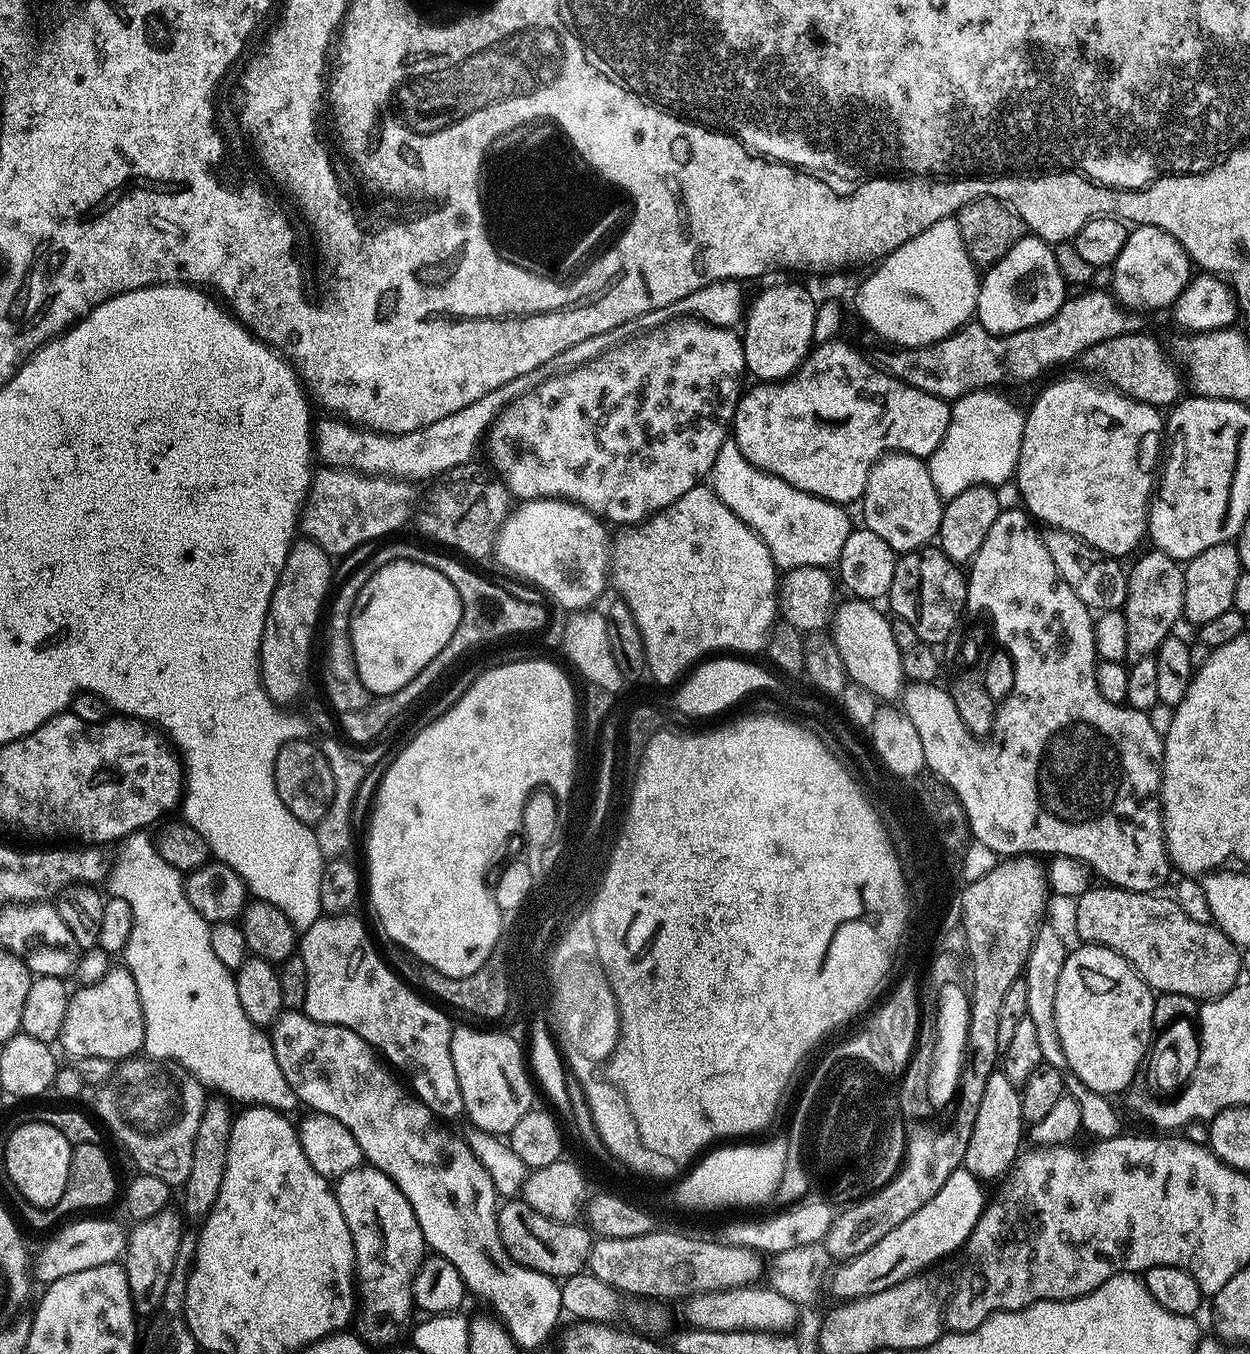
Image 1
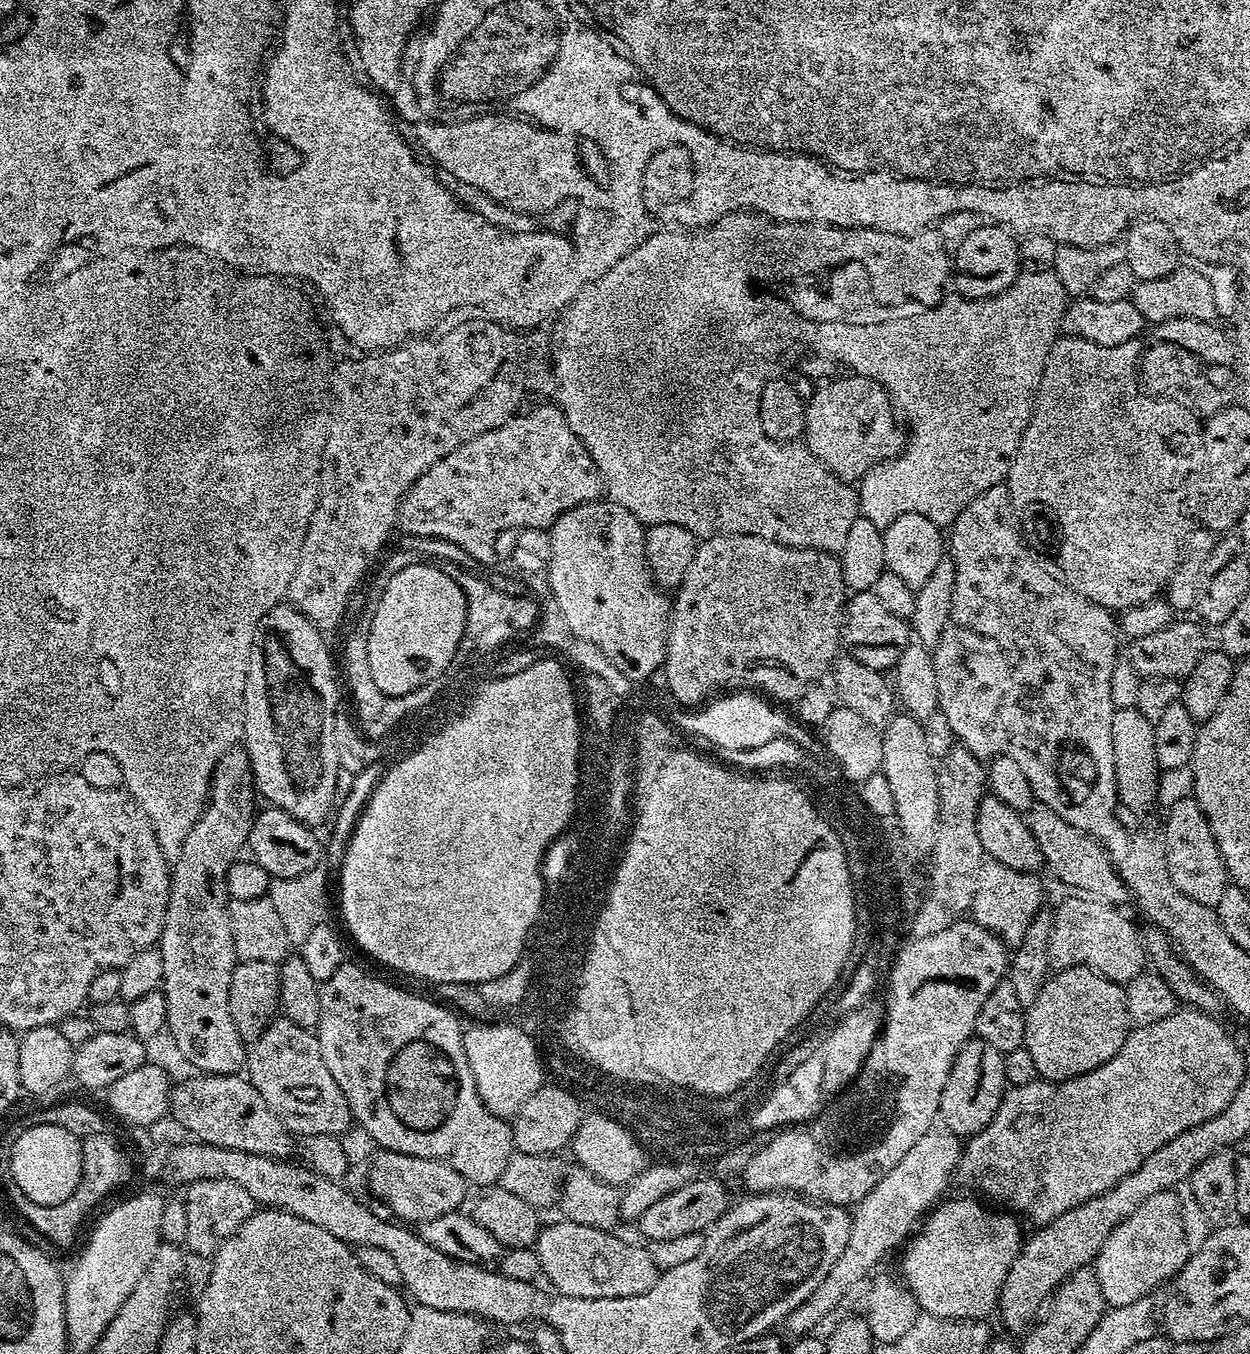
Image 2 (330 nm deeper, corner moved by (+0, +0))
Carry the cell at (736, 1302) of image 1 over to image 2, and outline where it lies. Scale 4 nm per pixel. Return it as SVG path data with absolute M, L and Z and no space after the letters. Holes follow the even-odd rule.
M560 1218L557 1224L541 1227L534 1245L539 1271L552 1279L555 1291L574 1298L622 1298L652 1288L658 1267L647 1247L635 1248L593 1224Z

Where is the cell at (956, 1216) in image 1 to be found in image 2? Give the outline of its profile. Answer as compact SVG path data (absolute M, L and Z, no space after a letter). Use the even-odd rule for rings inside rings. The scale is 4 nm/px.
M956 1196L953 1200L941 1199L927 1213L918 1231L902 1248L910 1260L908 1289L912 1292L921 1313L937 1316L943 1320L980 1322L988 1318L984 1316L990 1315L991 1312L993 1315L997 1311L1002 1282L1006 1282L1006 1274L1014 1258L1020 1253L1022 1243L1020 1224L1016 1221L1019 1219L1007 1211L999 1211L991 1212L990 1209L983 1208L978 1201L971 1200L968 1196Z

